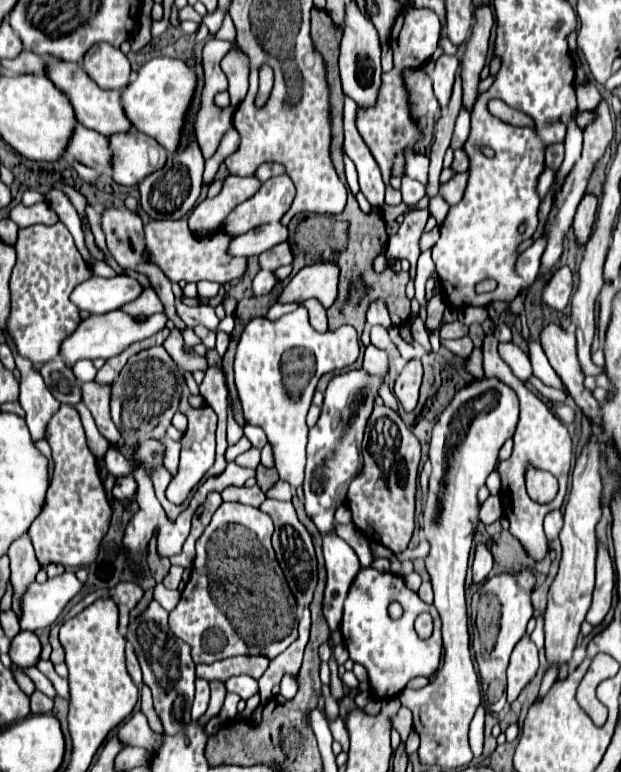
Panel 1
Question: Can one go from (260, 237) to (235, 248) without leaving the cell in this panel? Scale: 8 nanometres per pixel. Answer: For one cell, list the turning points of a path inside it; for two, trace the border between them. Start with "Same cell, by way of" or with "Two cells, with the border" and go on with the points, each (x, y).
Same cell, by way of (248, 243)

